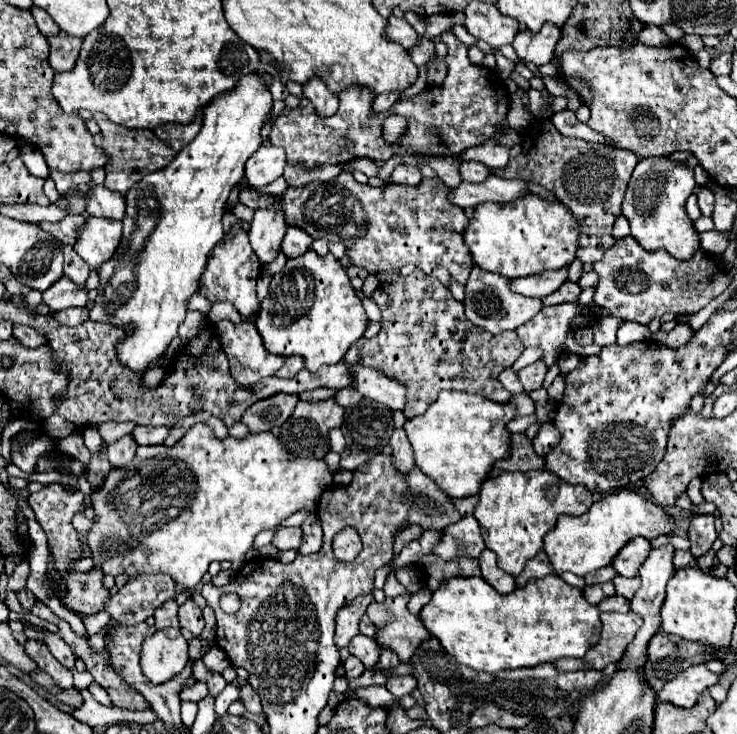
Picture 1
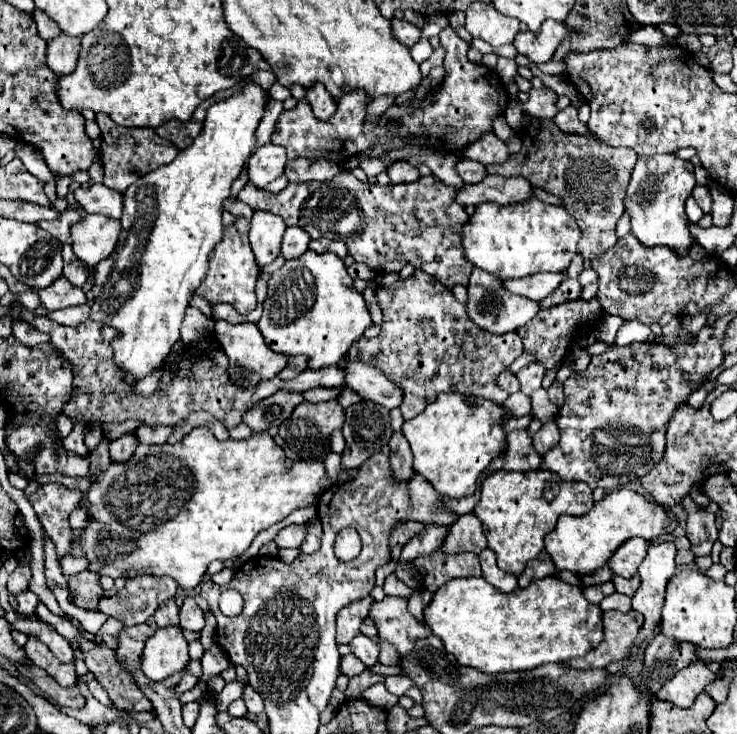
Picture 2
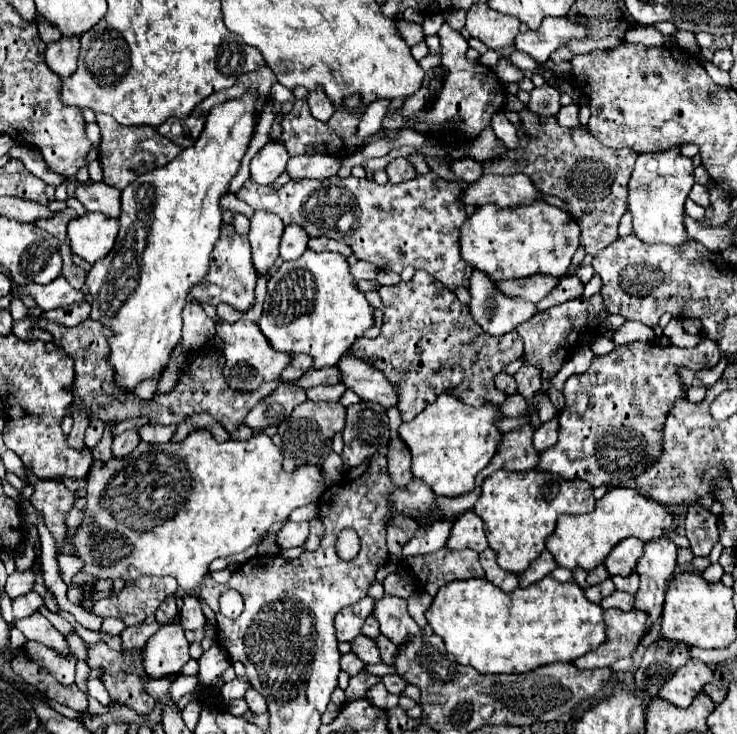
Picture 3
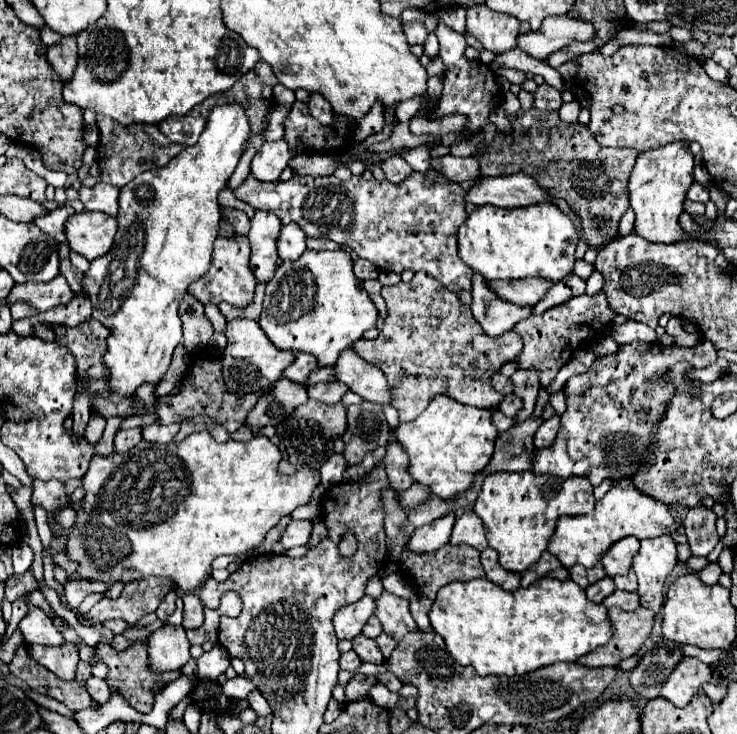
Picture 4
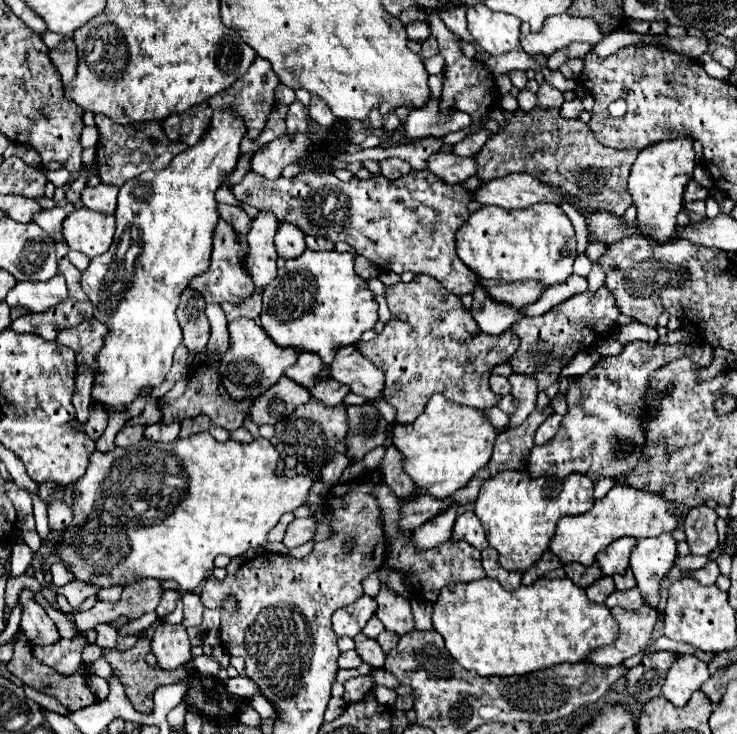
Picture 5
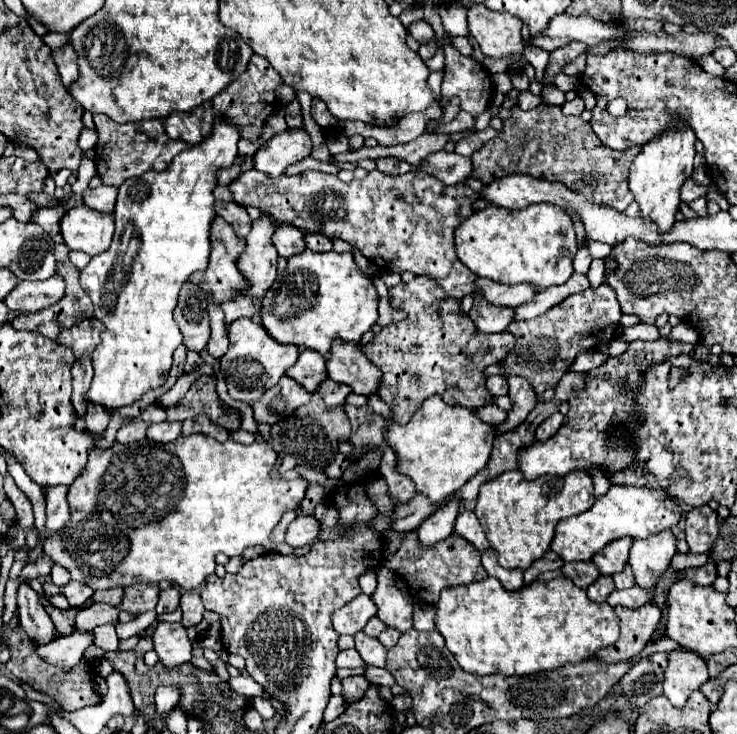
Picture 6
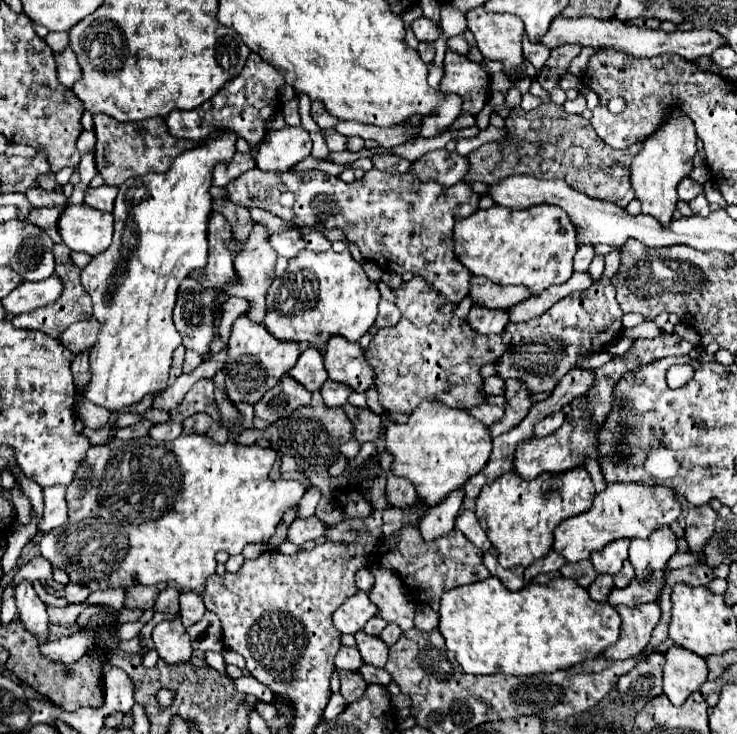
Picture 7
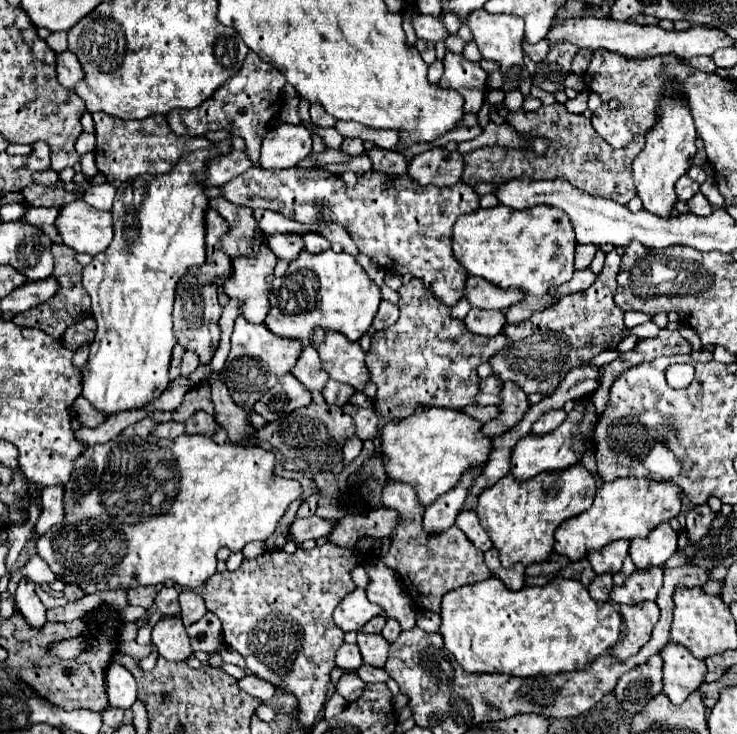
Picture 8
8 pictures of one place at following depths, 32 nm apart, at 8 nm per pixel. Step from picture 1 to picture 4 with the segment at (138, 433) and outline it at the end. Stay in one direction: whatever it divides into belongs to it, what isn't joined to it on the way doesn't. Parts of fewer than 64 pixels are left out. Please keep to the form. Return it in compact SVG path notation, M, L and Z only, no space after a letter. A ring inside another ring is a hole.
M150 424L142 428L142 438L152 444L168 444L176 436L176 432L178 432L178 424L168 424L168 426Z

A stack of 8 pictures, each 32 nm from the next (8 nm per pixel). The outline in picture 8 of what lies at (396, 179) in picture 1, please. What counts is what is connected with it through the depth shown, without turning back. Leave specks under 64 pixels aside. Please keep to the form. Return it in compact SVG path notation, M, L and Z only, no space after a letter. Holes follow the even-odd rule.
M372 148L372 150L368 150L368 156L374 164L374 170L380 170L380 172L386 172L386 174L392 174L392 176L400 176L408 168L408 160L394 150Z

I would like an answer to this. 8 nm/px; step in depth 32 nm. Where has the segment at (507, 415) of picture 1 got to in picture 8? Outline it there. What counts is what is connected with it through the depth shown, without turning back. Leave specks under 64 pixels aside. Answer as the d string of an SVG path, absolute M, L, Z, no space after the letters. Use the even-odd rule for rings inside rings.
M452 408L418 410L408 420L388 422L382 428L382 452L388 456L386 474L394 480L408 480L422 506L430 506L438 496L452 490L462 476L486 464L492 440L482 432L482 424Z

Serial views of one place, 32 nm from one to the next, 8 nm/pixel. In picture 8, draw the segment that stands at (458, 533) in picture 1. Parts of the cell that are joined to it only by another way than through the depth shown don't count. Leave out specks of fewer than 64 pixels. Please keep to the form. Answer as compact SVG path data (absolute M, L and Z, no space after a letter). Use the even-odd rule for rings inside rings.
M462 510L462 512L458 514L458 518L456 518L456 526L462 528L462 532L466 534L466 538L468 538L478 550L486 552L486 550L492 548L492 542L490 542L490 538L488 538L486 530L480 526L480 520L478 520L476 512L472 512L472 510Z

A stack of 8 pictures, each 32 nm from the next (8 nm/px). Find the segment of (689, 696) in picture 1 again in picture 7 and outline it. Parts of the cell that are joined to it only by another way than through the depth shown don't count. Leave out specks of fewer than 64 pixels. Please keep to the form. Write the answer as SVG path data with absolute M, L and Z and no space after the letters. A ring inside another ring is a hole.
M678 646L666 652L664 694L674 706L682 706L686 698L706 682L706 678L708 668L704 658L694 656L694 652Z

